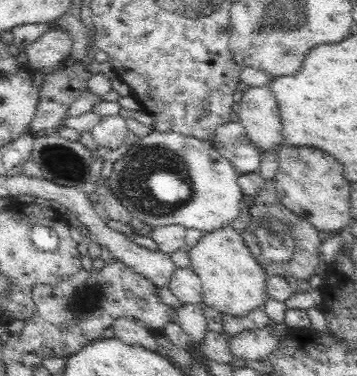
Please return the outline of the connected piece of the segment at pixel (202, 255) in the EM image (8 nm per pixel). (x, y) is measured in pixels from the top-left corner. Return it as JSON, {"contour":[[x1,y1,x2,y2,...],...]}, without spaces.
{"contour":[[230,224,204,233,188,251,188,259,190,268,200,278,205,307,216,308,224,316,244,317,265,304,267,297,264,287,268,275,250,254,240,231]]}

